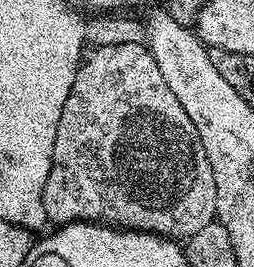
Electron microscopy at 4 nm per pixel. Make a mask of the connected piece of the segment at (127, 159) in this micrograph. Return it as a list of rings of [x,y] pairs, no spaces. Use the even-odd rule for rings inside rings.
[[[145,42],[95,46],[93,50],[78,68],[64,113],[60,113],[54,164],[44,187],[47,220],[54,225],[104,223],[127,231],[147,231],[163,239],[191,239],[204,225],[215,222],[218,214],[216,177],[212,177],[212,164],[196,125],[164,81],[164,73]]]

